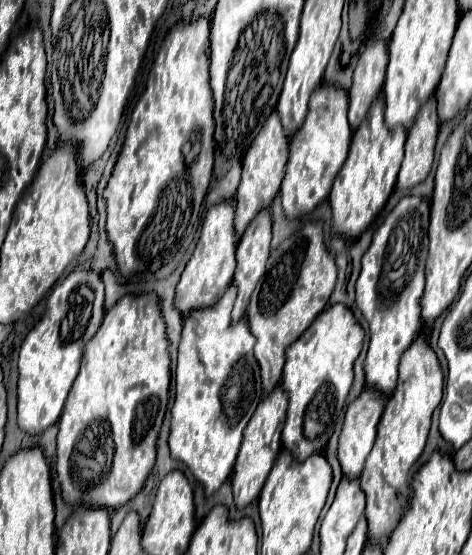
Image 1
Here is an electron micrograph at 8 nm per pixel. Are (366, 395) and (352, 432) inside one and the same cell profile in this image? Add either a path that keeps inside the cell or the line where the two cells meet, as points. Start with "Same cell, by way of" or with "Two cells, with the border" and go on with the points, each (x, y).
Same cell, by way of (349, 419)

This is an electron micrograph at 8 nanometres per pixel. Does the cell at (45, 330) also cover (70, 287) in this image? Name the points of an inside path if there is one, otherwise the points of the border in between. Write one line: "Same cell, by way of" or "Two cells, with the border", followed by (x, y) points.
Same cell, by way of (62, 302)

